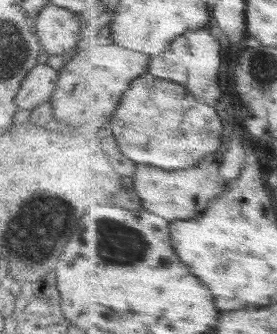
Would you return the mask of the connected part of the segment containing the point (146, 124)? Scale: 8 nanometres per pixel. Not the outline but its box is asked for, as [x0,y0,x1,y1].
[110,73,224,171]

